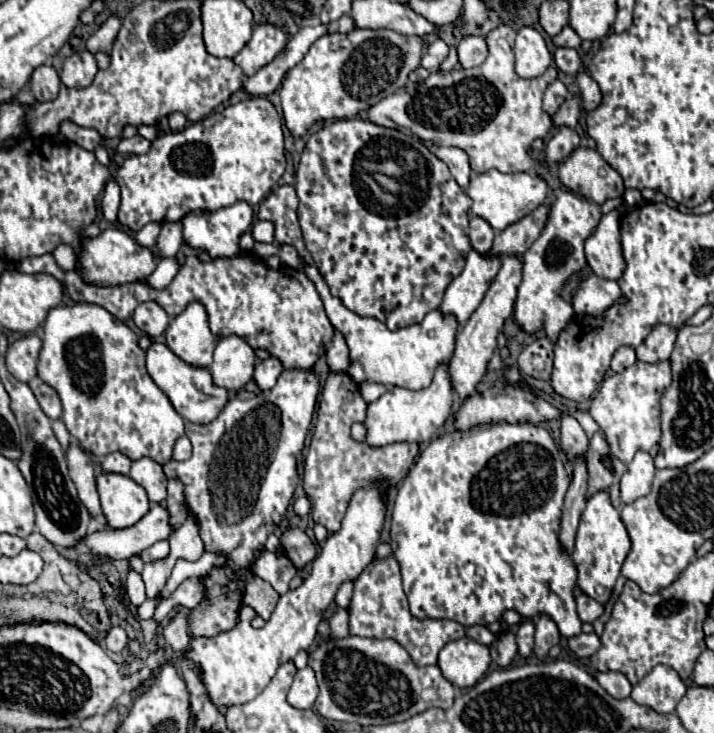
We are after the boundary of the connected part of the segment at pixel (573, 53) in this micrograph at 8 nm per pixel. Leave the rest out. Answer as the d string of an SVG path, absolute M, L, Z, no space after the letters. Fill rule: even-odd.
M556 49L554 61L556 61L556 67L568 75L576 75L582 69L582 61L576 49Z

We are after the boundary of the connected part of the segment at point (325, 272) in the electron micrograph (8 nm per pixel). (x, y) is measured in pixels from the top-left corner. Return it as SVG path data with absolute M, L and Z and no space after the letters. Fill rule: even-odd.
M340 119L332 125L322 127L310 139L306 141L306 147L300 157L300 165L296 171L296 195L300 199L298 205L298 219L302 227L302 237L306 243L306 249L310 251L318 271L322 273L324 281L330 287L330 293L338 297L350 311L362 315L362 317L374 317L382 321L388 329L402 329L408 325L414 325L422 321L422 317L428 311L434 311L442 303L442 295L446 291L446 285L462 271L462 265L466 263L466 253L472 249L468 239L468 209L470 209L470 197L458 187L454 177L448 171L448 165L440 161L434 153L430 153L418 139L412 135L406 135L398 129L386 129L372 121L364 119Z

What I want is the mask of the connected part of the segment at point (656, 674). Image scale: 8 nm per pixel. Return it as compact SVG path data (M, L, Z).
M658 665L632 689L630 697L656 713L674 713L684 693L686 685L678 673L668 665Z

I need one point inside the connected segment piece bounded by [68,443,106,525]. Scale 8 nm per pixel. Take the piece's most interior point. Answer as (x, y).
(81, 469)

